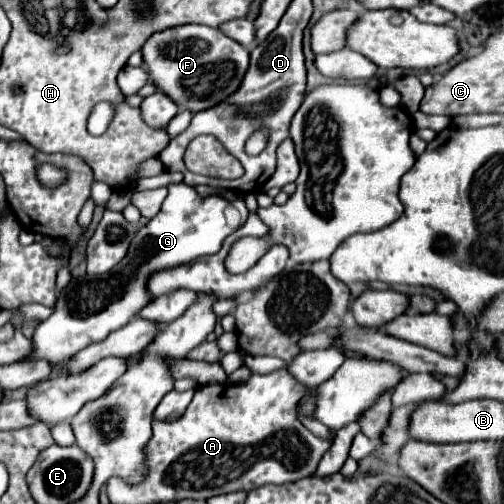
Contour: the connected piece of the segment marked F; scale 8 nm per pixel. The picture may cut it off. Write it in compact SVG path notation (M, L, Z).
M180 25L156 31L142 45L146 73L156 89L168 95L180 111L200 113L228 99L238 91L250 67L250 51L208 25Z

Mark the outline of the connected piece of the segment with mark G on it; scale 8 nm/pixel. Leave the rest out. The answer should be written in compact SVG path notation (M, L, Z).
M170 183L168 197L154 219L150 219L130 241L126 257L106 275L72 277L70 283L58 291L54 313L42 321L34 333L34 355L30 359L46 359L62 363L80 349L98 343L108 333L124 327L130 319L152 303L148 279L164 269L180 267L204 255L220 251L222 241L242 227L248 219L248 209L242 199L198 199L194 189L184 183Z

